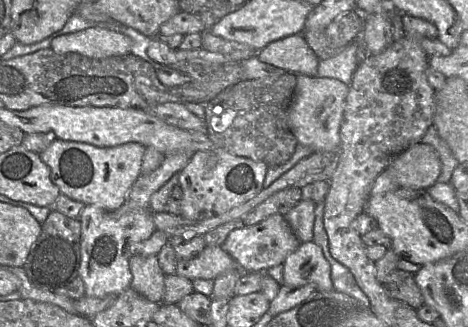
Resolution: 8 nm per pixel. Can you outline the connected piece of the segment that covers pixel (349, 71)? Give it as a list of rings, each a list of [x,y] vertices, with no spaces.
[[[354,41],[333,58],[320,60],[315,77],[335,78],[350,85],[358,67],[358,50],[357,42]]]

